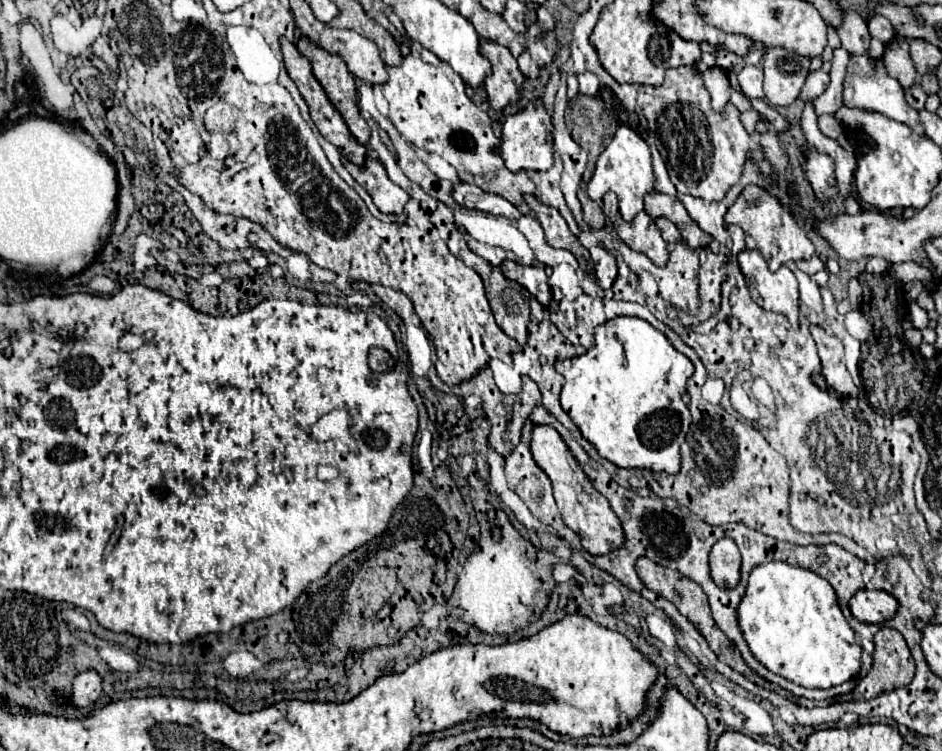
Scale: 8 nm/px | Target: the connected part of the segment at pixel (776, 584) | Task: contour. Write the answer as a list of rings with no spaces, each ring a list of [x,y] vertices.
[[[776,560],[756,566],[750,572],[746,592],[738,602],[736,616],[738,616],[738,626],[742,630],[742,636],[752,656],[762,666],[766,666],[770,672],[794,684],[800,684],[804,688],[838,686],[854,678],[858,674],[858,668],[862,666],[862,660],[860,660],[862,648],[856,644],[854,632],[848,626],[846,618],[842,616],[834,588],[812,570],[790,566],[786,562],[776,562]]]

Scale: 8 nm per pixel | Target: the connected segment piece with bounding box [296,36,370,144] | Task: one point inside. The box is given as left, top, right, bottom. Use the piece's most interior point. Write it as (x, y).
(340, 85)

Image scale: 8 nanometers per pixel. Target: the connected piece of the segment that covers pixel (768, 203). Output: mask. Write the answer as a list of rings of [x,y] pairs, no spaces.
[[[746,186],[736,198],[736,202],[728,208],[724,220],[728,224],[740,226],[746,234],[750,234],[756,240],[758,250],[762,252],[772,272],[776,272],[788,260],[804,260],[814,254],[814,244],[808,240],[806,232],[800,228],[796,218],[786,208],[782,208],[782,204],[778,204],[778,200],[762,186]]]

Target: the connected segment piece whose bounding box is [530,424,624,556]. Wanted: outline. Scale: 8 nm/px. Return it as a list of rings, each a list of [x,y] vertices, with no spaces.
[[[538,424],[532,428],[530,450],[532,450],[534,462],[546,472],[546,476],[552,482],[554,498],[556,498],[556,504],[560,508],[564,524],[580,536],[584,550],[592,556],[602,556],[602,554],[608,554],[610,550],[622,546],[624,532],[622,532],[618,516],[612,512],[608,500],[590,484],[590,480],[582,472],[580,464],[576,462],[574,454],[564,444],[562,436],[552,426]]]

